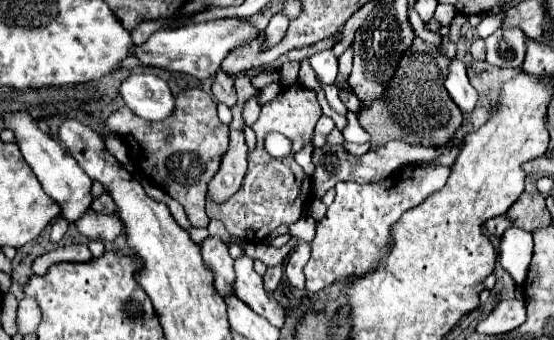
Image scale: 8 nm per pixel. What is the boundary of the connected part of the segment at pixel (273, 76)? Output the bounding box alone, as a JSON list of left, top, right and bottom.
[253,69,281,87]

